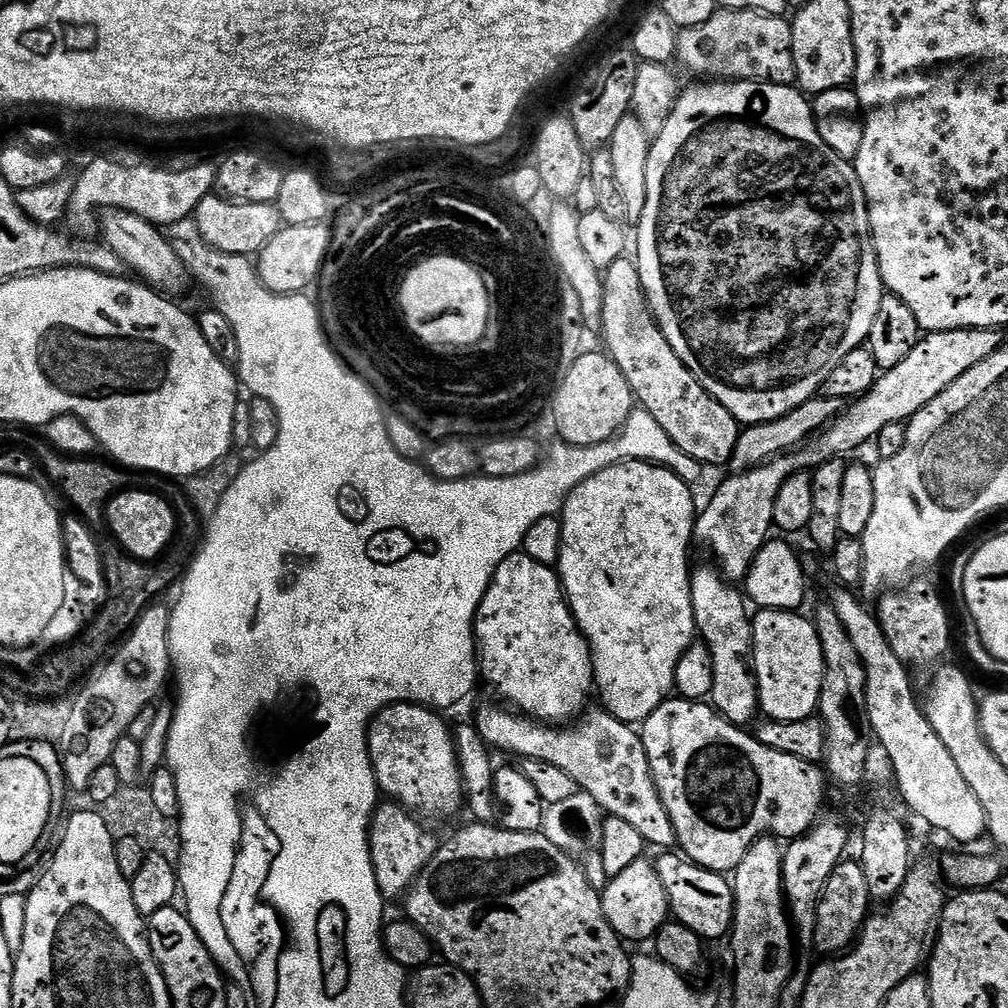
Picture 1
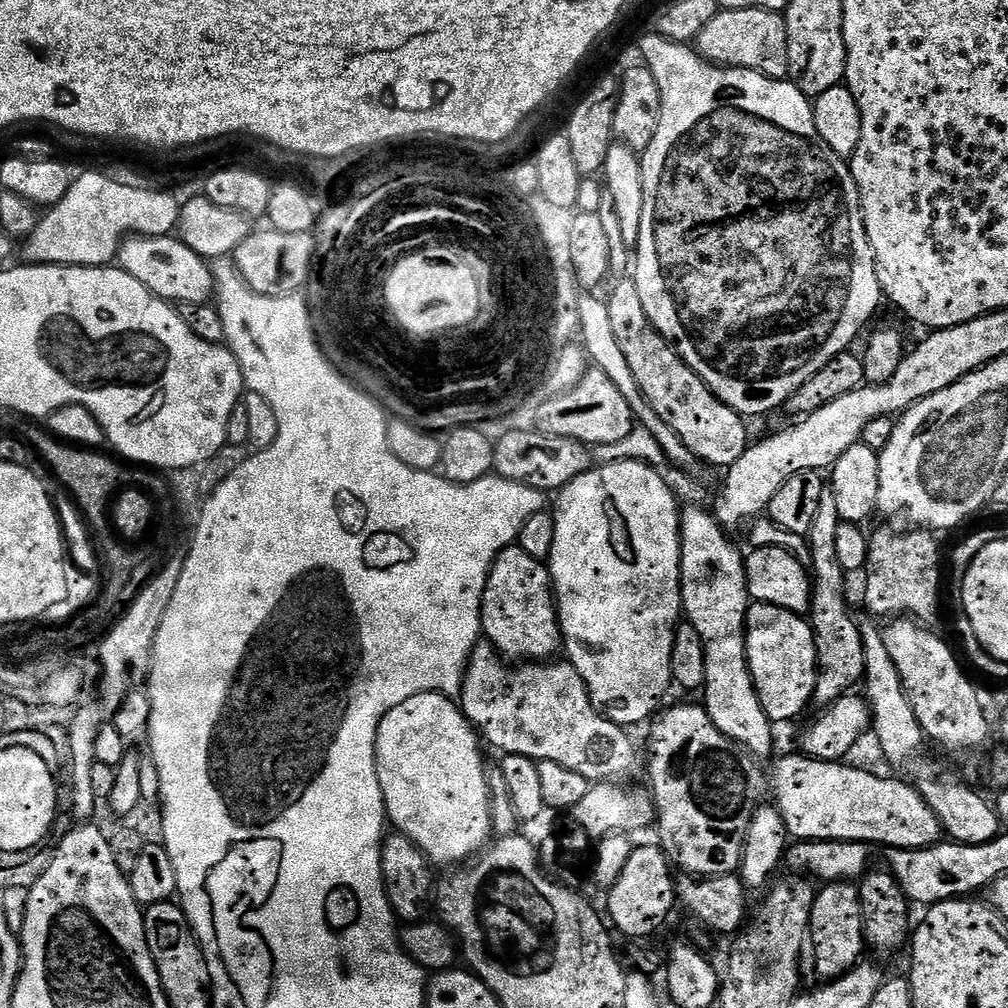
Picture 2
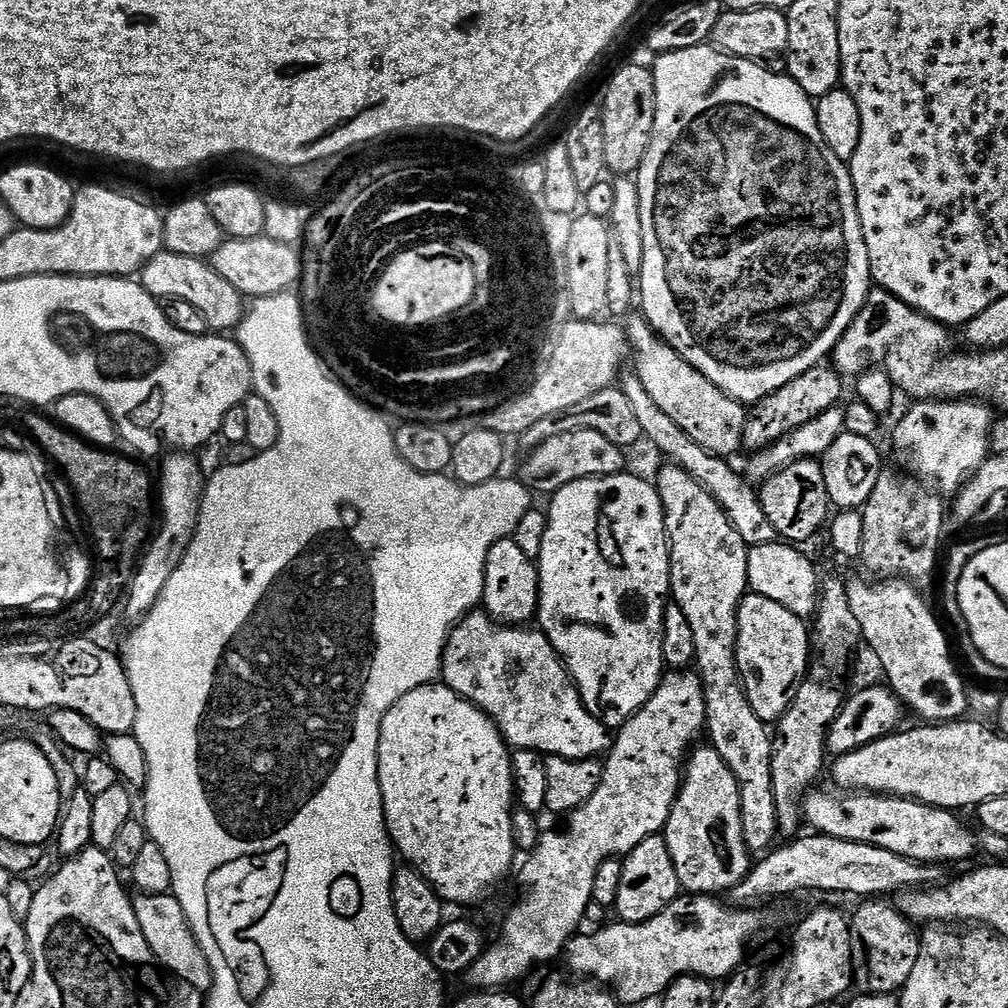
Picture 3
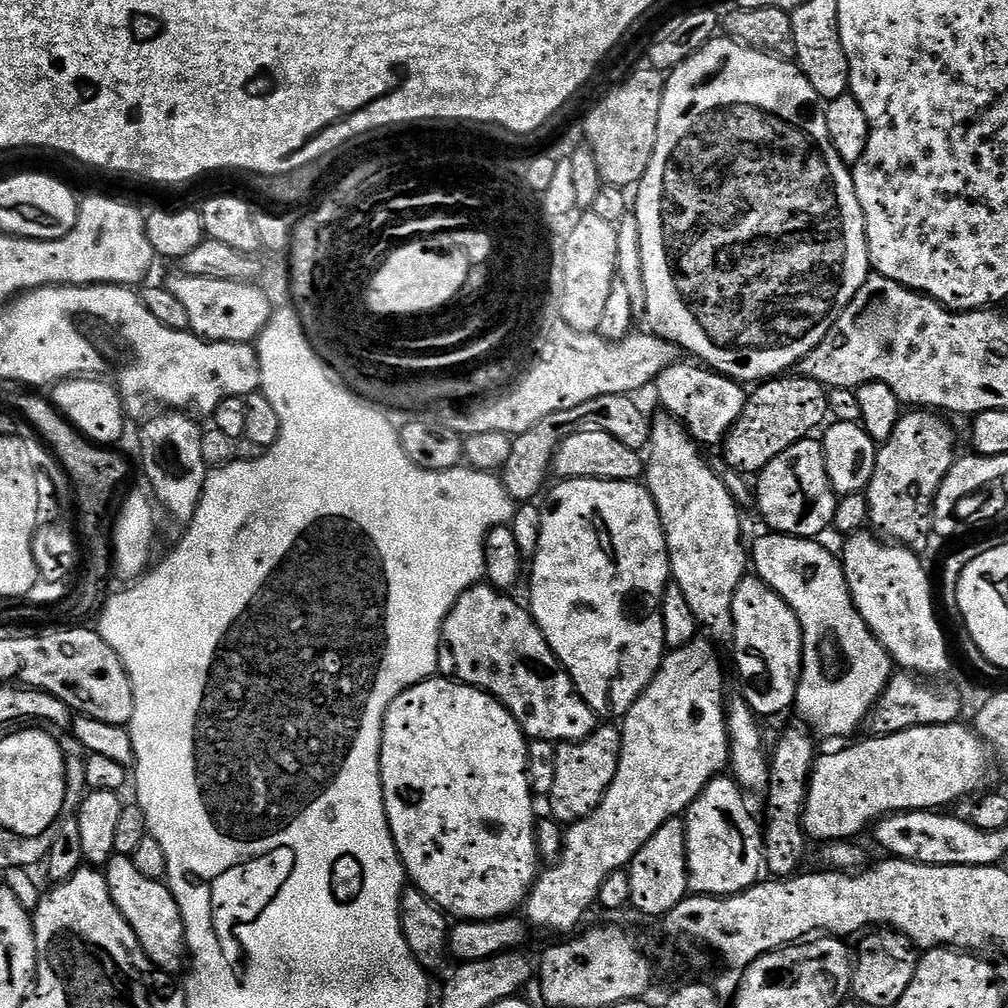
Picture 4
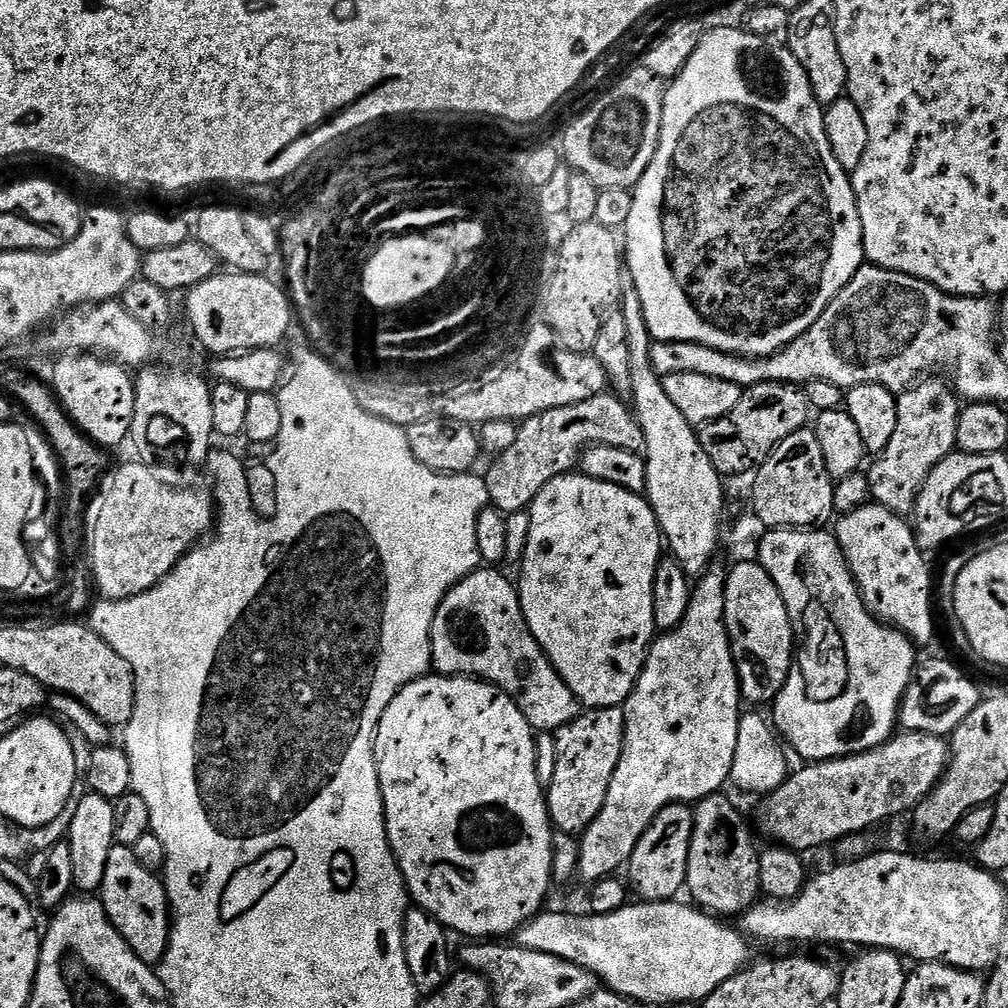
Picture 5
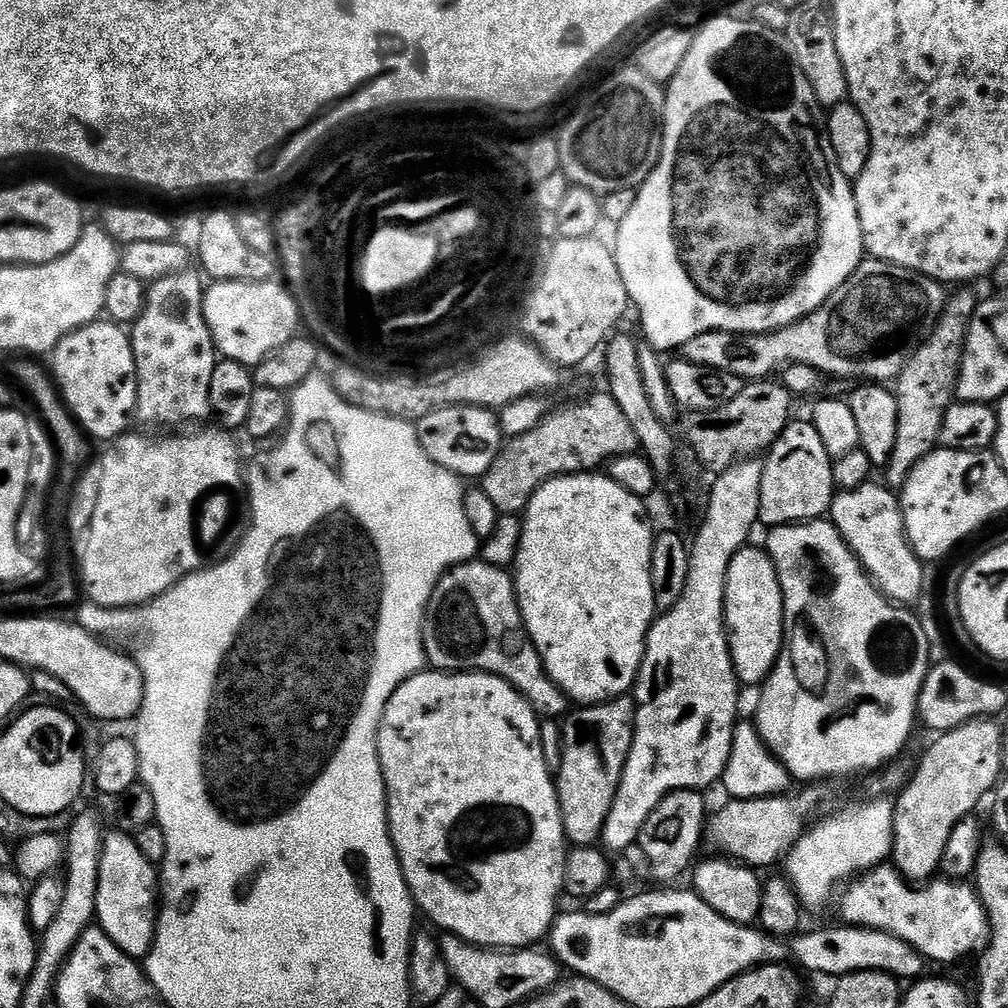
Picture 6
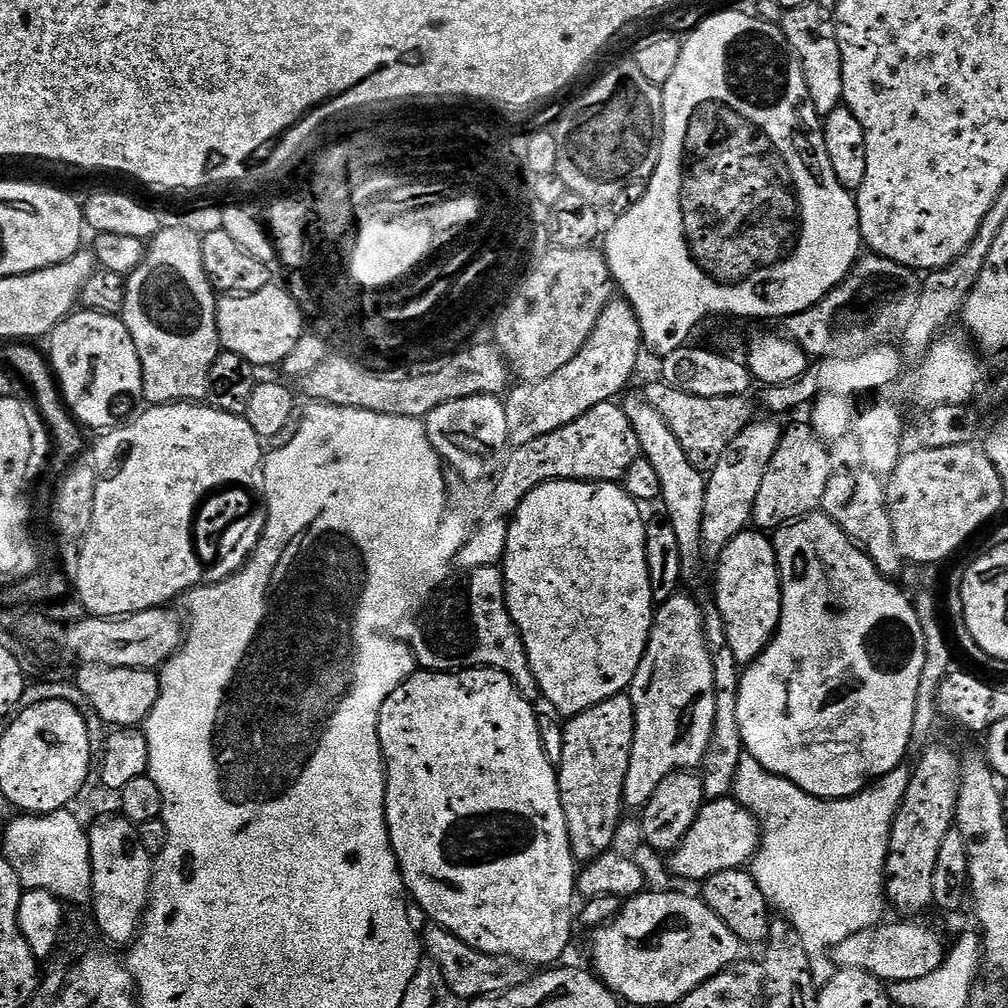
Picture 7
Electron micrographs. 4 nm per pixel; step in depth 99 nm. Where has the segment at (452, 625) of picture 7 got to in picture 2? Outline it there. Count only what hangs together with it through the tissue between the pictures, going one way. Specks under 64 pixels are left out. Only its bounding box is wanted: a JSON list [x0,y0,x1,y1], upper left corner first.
[458,642,636,782]

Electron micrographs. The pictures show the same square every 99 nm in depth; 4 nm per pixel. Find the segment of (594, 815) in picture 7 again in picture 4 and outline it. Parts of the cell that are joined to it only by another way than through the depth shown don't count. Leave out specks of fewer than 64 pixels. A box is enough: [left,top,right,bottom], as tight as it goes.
[546,722,620,826]

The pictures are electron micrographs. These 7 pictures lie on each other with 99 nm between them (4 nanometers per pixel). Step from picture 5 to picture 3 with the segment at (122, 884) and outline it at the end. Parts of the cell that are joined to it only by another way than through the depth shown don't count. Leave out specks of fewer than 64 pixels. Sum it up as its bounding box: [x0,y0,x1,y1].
[133,894,212,989]

